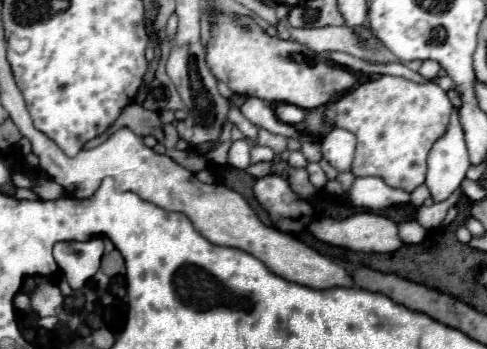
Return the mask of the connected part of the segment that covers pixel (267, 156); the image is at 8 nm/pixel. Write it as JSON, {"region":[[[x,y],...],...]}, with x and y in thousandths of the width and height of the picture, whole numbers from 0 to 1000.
{"region":[[[522,413],[517,430],[513,430],[513,458],[517,458],[517,464],[534,464],[534,458],[559,464],[559,453],[563,453],[563,436],[559,436],[554,424],[546,424],[546,418]]]}

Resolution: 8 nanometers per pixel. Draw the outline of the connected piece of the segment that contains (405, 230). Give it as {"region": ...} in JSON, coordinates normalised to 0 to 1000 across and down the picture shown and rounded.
{"region":[[[846,630],[817,648],[821,682],[830,699],[862,699],[875,676],[875,653],[846,653]]]}

